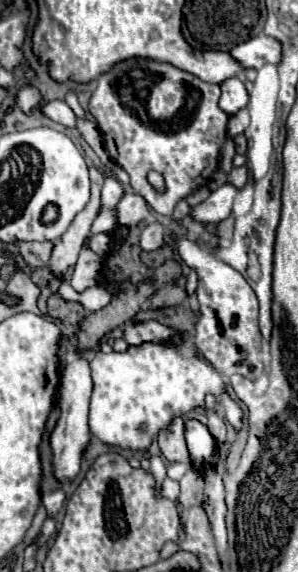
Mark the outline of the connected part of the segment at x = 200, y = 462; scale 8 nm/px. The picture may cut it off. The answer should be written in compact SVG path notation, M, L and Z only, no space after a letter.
M191 420L185 426L187 426L185 440L187 440L191 460L193 460L193 468L203 472L203 470L209 468L209 462L211 462L211 458L215 454L215 440L209 434L207 426L203 426L201 422Z

